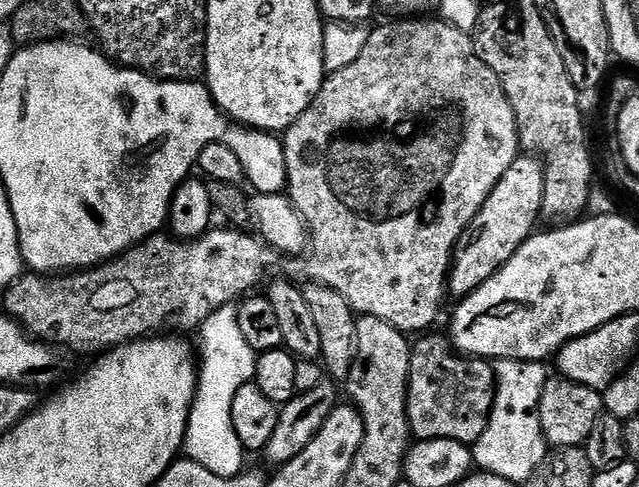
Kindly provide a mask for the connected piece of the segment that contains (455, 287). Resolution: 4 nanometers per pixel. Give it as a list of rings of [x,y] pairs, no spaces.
[[[519,156],[500,176],[496,188],[484,200],[480,212],[468,224],[454,245],[454,256],[448,275],[448,290],[455,299],[461,300],[471,294],[480,284],[494,275],[523,244],[535,233],[538,218],[543,217],[542,205],[546,191],[546,168],[537,156]]]

